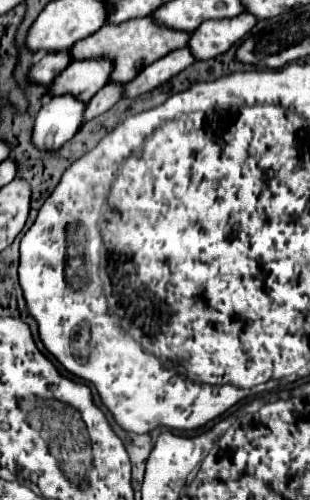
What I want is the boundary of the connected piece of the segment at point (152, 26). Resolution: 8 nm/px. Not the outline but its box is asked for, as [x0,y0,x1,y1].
[69,17,189,83]

